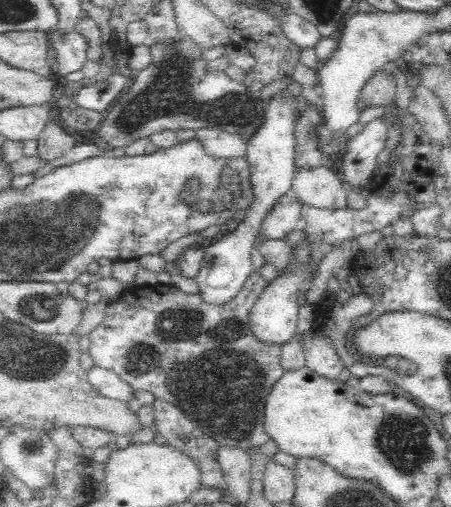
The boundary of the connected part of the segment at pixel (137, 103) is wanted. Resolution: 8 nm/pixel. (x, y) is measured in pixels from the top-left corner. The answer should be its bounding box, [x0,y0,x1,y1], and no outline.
[99,37,268,148]

